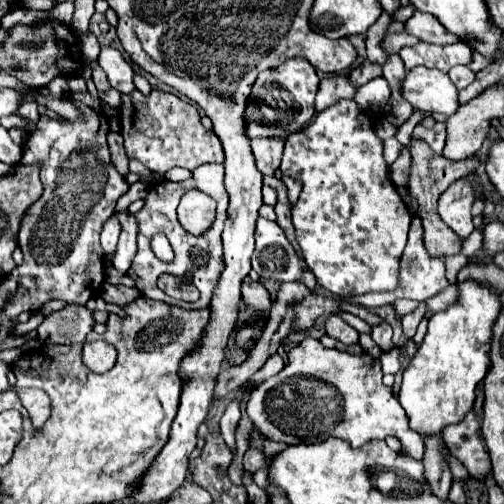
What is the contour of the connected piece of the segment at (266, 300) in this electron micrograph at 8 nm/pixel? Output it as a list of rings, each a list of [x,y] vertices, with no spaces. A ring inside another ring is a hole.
[[[250,276],[244,278],[242,282],[242,300],[250,306],[256,306],[256,308],[264,308],[268,310],[272,306],[272,296],[270,292],[256,280],[252,280]]]

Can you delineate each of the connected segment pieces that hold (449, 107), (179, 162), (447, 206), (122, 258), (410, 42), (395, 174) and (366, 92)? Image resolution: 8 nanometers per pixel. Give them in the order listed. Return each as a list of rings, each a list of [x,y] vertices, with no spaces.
[[[422,66],[406,74],[402,94],[416,110],[424,112],[452,116],[460,106],[458,90],[448,74]]]
[[[152,88],[150,94],[142,94],[140,90],[122,94],[120,130],[129,160],[140,160],[150,172],[166,174],[174,166],[194,170],[208,162],[224,162],[222,144],[212,130],[202,126],[198,110],[170,92]]]
[[[470,176],[470,180],[460,178],[452,182],[438,200],[438,216],[448,228],[454,230],[460,240],[466,240],[474,230],[470,214],[470,208],[476,200],[474,186],[480,186],[480,180],[476,176]]]
[[[122,210],[118,214],[118,220],[122,226],[122,234],[114,254],[114,268],[126,274],[137,252],[138,222],[130,210]]]
[[[392,20],[390,26],[388,26],[388,34],[386,34],[386,40],[384,40],[384,48],[388,54],[398,54],[400,48],[404,46],[414,46],[418,42],[418,38],[406,34],[406,28],[404,28],[404,22],[396,22]]]
[[[402,148],[396,162],[390,166],[390,178],[396,186],[406,186],[408,172],[410,172],[410,152],[408,148]]]
[[[380,76],[380,78],[374,78],[368,84],[360,86],[356,90],[354,102],[358,102],[358,106],[362,106],[362,110],[370,110],[370,114],[380,116],[384,112],[384,106],[388,104],[388,98],[390,98],[388,82]]]

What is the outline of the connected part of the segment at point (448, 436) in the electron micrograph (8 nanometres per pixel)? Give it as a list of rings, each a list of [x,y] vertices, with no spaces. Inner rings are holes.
[[[470,410],[470,414],[466,414],[466,420],[458,422],[458,426],[446,426],[440,438],[448,446],[450,454],[466,466],[470,476],[474,476],[480,482],[486,482],[490,474],[490,456],[484,442],[480,440],[478,430],[480,430],[478,412]]]

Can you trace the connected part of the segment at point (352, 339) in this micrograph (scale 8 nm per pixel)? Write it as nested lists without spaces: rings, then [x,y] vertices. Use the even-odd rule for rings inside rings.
[[[330,316],[328,318],[328,322],[326,322],[326,334],[328,336],[332,336],[332,338],[336,338],[338,342],[342,342],[342,344],[358,344],[358,332],[350,326],[350,324],[346,324],[340,316]]]

